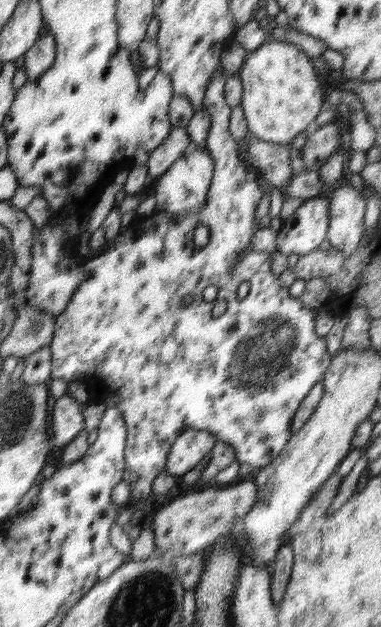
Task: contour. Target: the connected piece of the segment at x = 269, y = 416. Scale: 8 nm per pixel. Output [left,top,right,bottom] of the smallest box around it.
[51,67,331,504]

